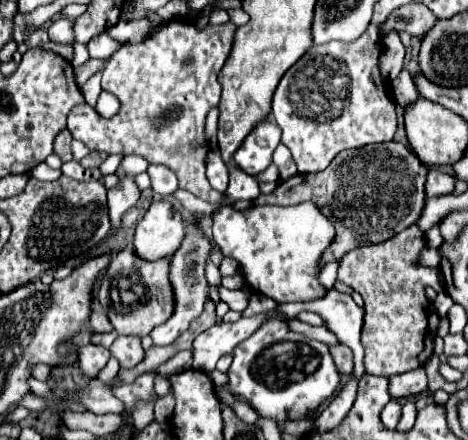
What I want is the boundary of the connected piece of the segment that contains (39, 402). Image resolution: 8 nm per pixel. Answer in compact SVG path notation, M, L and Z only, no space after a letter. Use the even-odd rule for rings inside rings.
M29 394L27 398L23 398L23 402L19 406L25 406L29 408L33 413L43 412L47 408L47 402L45 398L41 396L35 396L34 394Z

